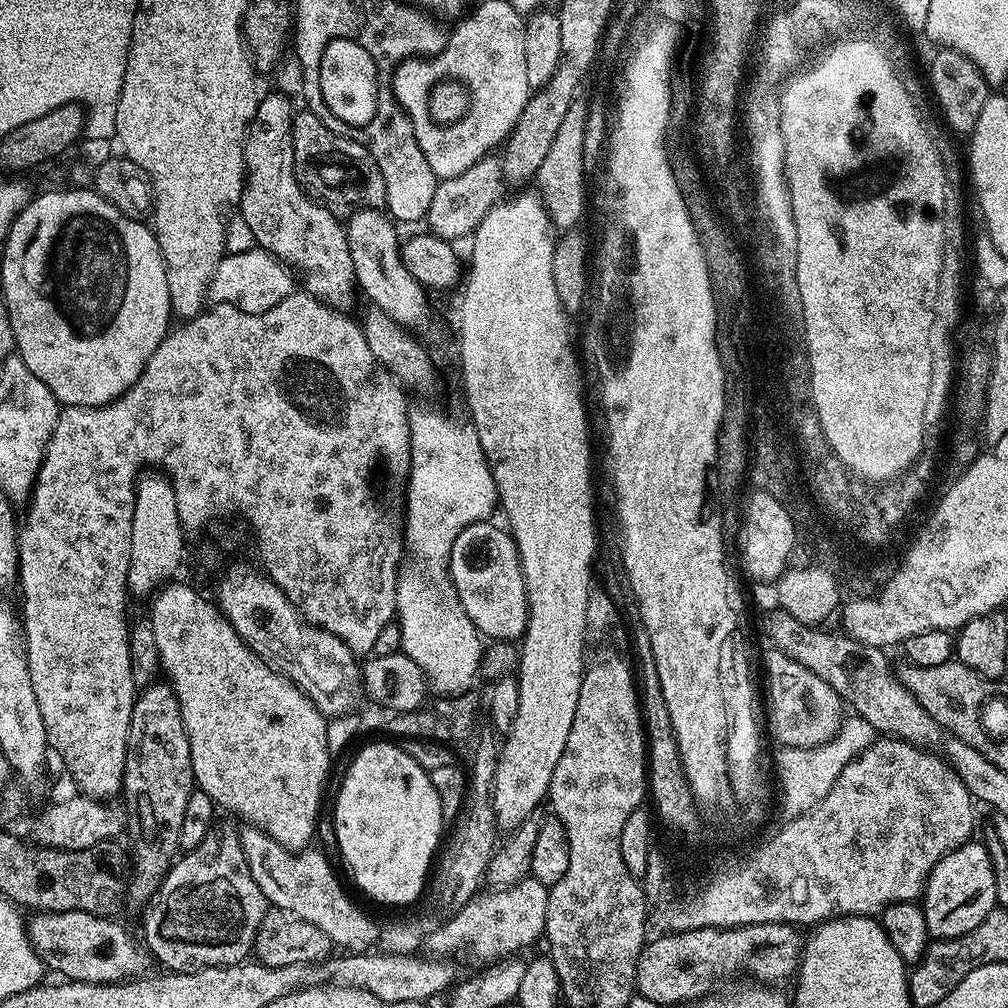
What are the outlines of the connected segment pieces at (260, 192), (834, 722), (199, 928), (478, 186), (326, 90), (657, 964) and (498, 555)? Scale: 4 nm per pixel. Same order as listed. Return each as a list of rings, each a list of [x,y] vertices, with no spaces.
[[[280,92],[257,99],[256,113],[244,137],[246,175],[238,212],[250,226],[257,245],[292,269],[295,279],[304,283],[303,291],[337,310],[348,310],[358,297],[350,242],[346,242],[344,224],[313,200],[294,174],[293,115],[294,107]]]
[[[772,650],[764,660],[764,672],[768,675],[768,710],[766,728],[785,748],[813,748],[824,744],[838,731],[842,723],[842,701],[814,670],[810,670],[792,656]]]
[[[220,822],[168,869],[144,916],[142,940],[155,963],[165,964],[169,972],[242,964],[253,951],[258,926],[269,907],[250,874],[239,831]]]
[[[496,154],[483,156],[477,164],[470,166],[470,170],[462,170],[462,174],[443,177],[437,183],[434,198],[430,201],[426,217],[427,231],[449,242],[456,242],[459,236],[471,237],[482,218],[486,218],[489,210],[501,199],[500,184],[504,181],[500,156]]]
[[[338,38],[332,40],[322,50],[322,95],[334,110],[334,118],[342,118],[344,122],[355,128],[364,128],[374,118],[374,110],[378,110],[378,94],[382,87],[382,73],[376,67],[374,58],[358,42]]]
[[[741,924],[734,928],[695,928],[689,932],[668,932],[660,936],[657,940],[649,939],[645,943],[642,954],[638,958],[638,966],[636,967],[636,992],[650,1002],[658,1002],[662,1006],[668,1004],[680,1004],[687,1006],[691,1000],[700,1000],[703,996],[711,996],[717,991],[716,984],[720,984],[723,980],[728,980],[731,976],[736,976],[739,972],[749,972],[753,981],[759,982],[765,986],[776,986],[781,982],[779,980],[791,981],[797,975],[800,967],[800,958],[804,954],[805,937],[800,936],[801,929],[794,924]]]
[[[492,522],[466,526],[462,534],[458,534],[452,547],[450,575],[458,598],[466,614],[472,619],[476,629],[480,631],[481,637],[492,642],[516,642],[523,637],[524,628],[528,625],[528,595],[524,585],[524,575],[520,572],[520,555],[516,549],[516,543],[512,541],[511,535],[503,527],[500,528],[495,528]]]

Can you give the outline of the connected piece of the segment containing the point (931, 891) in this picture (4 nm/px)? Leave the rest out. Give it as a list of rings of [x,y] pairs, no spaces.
[[[969,842],[950,850],[934,866],[934,870],[924,883],[924,894],[922,907],[926,914],[926,926],[929,937],[945,940],[962,934],[970,934],[986,914],[990,914],[993,908],[997,907],[996,887],[994,886],[994,866],[991,864],[990,854],[984,842]]]

